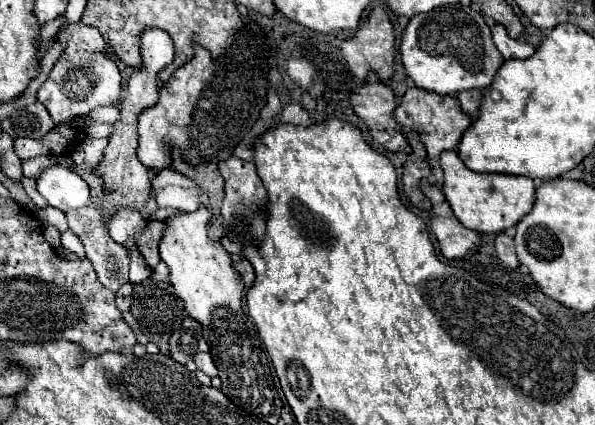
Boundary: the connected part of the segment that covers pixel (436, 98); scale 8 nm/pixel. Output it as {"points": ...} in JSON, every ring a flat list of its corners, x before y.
{"points":[[409,88,403,94,399,106,393,110,393,118,395,118,397,124,419,132,419,136,421,136,425,148,427,148,427,158,429,158,431,172,437,180,435,184,441,188,443,186,443,170,439,166,439,154,445,152,445,150,455,150,457,148,463,132,471,124,471,118,461,112,459,102,457,102,455,96,441,96,441,94,435,94,435,92,421,90,421,88]]}

